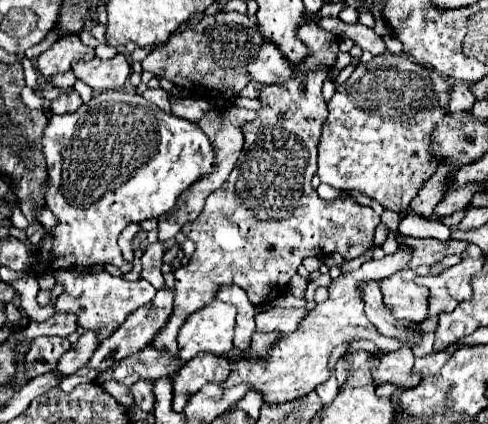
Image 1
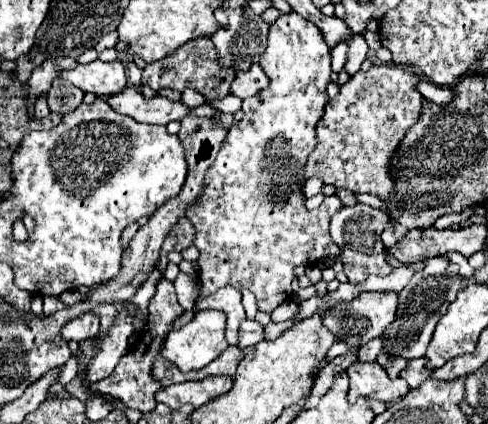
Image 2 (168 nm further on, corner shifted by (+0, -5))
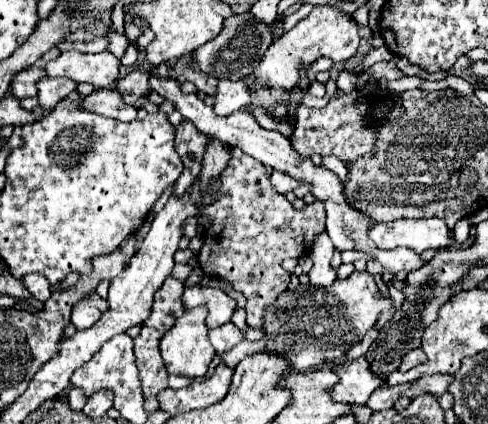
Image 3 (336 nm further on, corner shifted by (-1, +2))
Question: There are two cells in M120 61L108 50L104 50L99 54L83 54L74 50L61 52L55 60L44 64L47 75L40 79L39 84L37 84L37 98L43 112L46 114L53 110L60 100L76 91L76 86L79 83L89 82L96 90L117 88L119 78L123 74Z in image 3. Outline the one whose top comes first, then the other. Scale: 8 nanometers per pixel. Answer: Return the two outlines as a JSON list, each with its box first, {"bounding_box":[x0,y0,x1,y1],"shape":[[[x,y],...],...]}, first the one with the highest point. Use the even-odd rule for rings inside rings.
[{"bounding_box":[44,50,123,89],"shape":[[[74,50],[61,52],[55,60],[44,64],[46,74],[51,77],[65,77],[79,83],[89,82],[94,89],[117,88],[123,68],[110,51],[99,54],[83,54]]]},{"bounding_box":[37,76,79,114],"shape":[[[44,76],[40,79],[37,98],[40,101],[40,107],[46,114],[56,107],[56,104],[69,96],[70,93],[76,91],[79,82],[69,80],[65,77]]]}]

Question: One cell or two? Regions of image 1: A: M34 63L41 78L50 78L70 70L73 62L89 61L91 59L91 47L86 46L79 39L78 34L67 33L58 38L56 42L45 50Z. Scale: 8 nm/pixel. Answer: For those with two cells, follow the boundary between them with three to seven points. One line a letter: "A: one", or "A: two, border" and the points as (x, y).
A: one

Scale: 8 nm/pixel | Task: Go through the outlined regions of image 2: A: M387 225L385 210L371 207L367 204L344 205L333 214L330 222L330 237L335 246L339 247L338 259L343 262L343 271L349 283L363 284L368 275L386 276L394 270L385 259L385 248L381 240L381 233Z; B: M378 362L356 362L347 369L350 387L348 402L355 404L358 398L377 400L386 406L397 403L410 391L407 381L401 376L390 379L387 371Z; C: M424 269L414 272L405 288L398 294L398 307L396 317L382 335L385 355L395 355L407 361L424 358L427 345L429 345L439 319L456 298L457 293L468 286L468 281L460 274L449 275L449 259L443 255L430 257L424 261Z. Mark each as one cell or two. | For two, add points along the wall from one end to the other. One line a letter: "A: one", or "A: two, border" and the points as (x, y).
A: one
B: one
C: one

